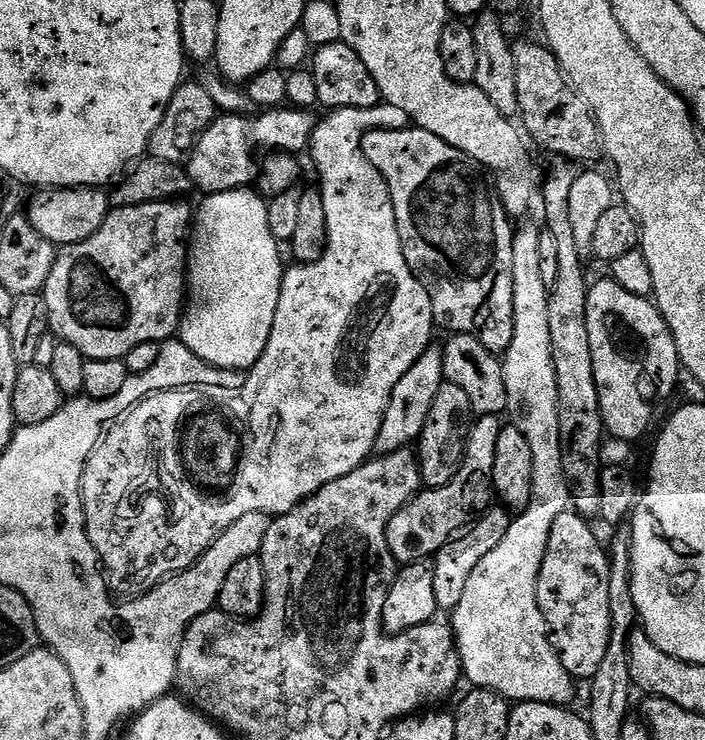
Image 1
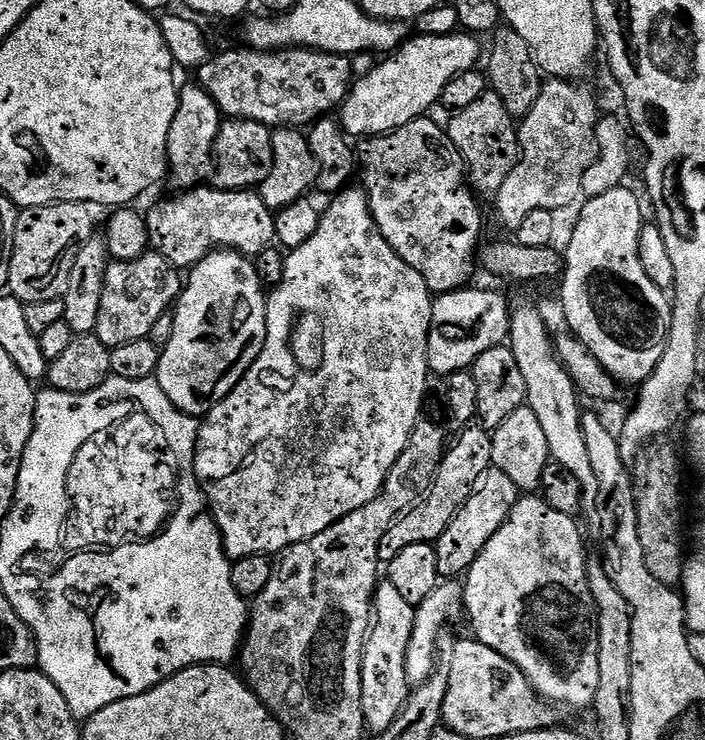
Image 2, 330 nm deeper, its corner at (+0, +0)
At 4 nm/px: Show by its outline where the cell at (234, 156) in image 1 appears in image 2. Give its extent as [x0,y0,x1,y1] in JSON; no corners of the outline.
[338,30,482,138]

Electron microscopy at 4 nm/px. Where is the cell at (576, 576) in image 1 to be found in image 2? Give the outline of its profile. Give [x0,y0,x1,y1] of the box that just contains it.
[462,494,598,710]

